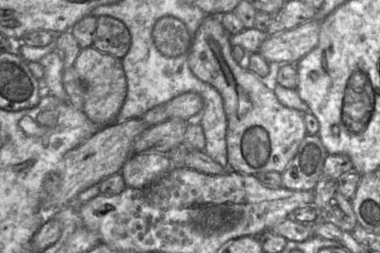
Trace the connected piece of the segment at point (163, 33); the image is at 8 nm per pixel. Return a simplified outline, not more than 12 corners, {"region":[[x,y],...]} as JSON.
{"region":[[173,16],[153,27],[157,49],[167,57],[189,53],[191,34]]}

